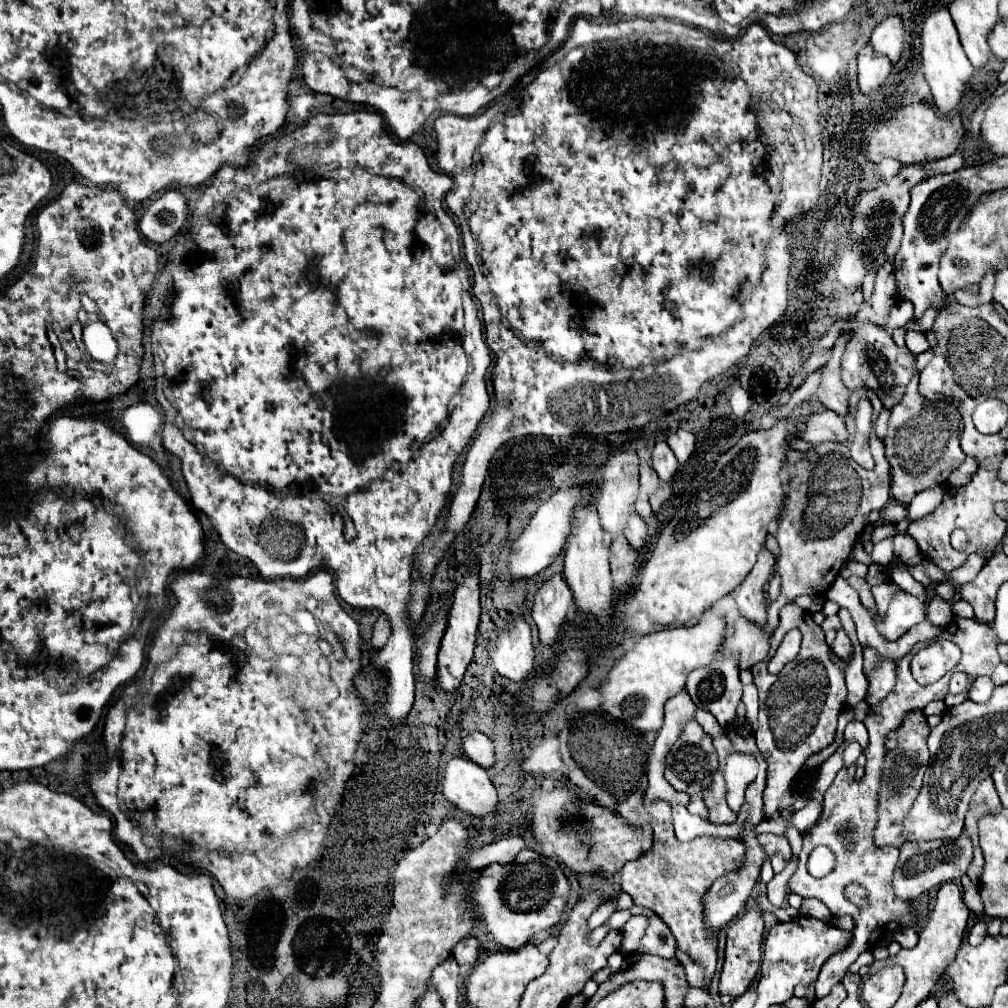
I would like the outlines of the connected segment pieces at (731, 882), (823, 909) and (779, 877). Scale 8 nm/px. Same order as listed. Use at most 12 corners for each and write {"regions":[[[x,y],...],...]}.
{"regions":[[[744,823],[744,863],[702,897],[704,925],[718,933],[744,909],[764,847]],[[820,899],[802,901],[800,913],[820,921],[832,919]],[[790,859],[782,873],[766,883],[766,895],[780,907],[788,895],[788,879],[796,871],[796,859]]]}

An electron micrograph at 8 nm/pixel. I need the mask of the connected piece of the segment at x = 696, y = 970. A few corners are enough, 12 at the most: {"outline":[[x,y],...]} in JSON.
{"outline":[[679,949],[675,956],[685,968],[688,984],[701,988],[704,969]]}

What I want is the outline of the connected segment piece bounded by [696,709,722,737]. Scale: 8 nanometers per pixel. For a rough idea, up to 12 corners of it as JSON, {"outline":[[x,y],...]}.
{"outline":[[696,711],[696,721],[702,725],[710,737],[722,733],[714,715]]}

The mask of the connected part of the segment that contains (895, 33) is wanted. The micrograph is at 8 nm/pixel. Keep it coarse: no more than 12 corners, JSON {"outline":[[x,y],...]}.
{"outline":[[886,17],[868,45],[896,65],[904,43],[902,19]]}

